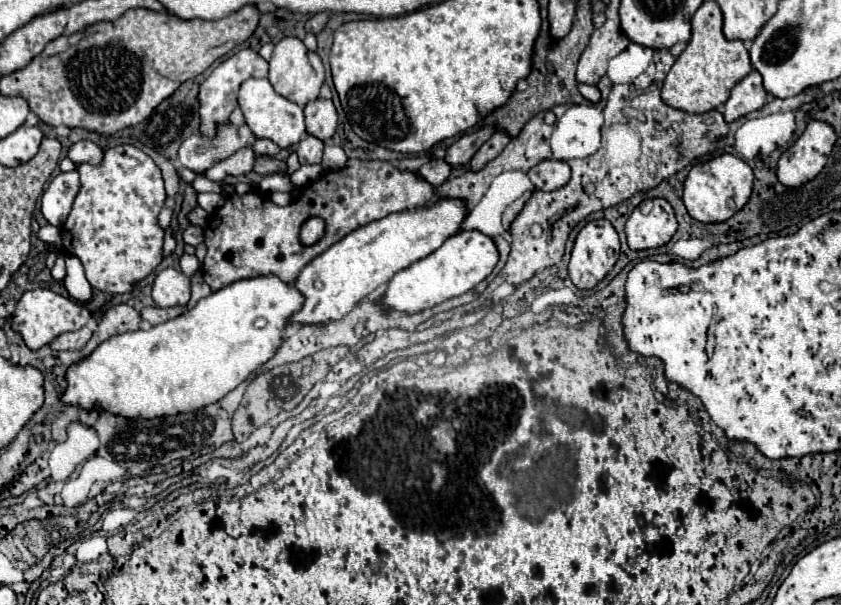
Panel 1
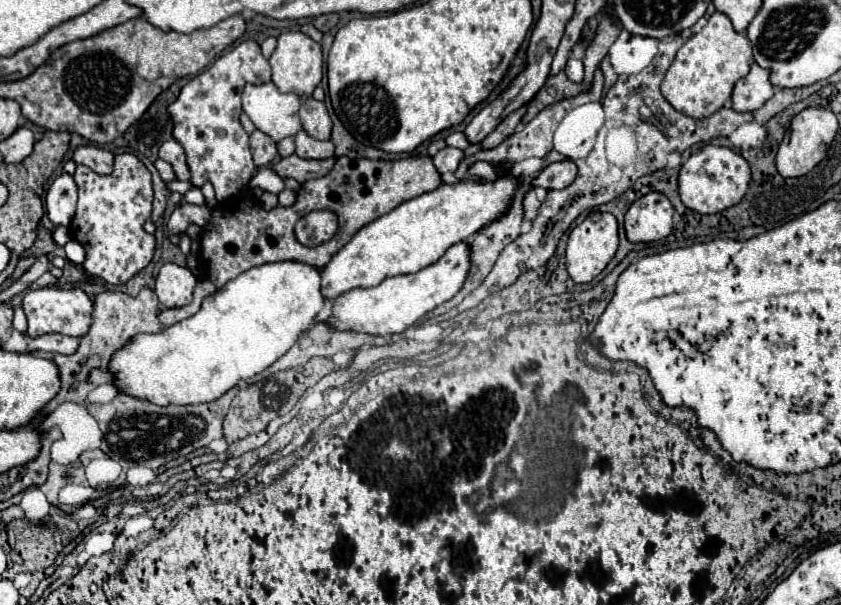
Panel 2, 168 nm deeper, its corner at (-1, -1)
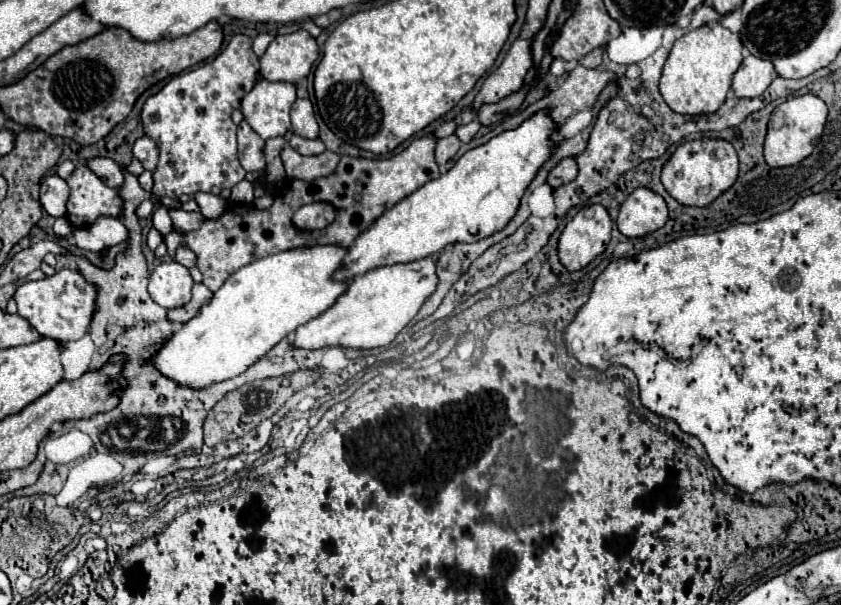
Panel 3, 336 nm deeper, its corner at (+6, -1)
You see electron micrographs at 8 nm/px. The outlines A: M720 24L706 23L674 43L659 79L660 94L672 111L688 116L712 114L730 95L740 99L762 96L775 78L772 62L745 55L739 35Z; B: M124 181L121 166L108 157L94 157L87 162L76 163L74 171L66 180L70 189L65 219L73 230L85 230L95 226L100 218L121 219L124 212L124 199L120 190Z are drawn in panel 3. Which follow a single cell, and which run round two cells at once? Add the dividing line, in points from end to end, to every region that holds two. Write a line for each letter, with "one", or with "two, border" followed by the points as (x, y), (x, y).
A: two, border (744, 54), (739, 67), (731, 78), (731, 94)
B: two, border (84, 162), (106, 184), (119, 190)

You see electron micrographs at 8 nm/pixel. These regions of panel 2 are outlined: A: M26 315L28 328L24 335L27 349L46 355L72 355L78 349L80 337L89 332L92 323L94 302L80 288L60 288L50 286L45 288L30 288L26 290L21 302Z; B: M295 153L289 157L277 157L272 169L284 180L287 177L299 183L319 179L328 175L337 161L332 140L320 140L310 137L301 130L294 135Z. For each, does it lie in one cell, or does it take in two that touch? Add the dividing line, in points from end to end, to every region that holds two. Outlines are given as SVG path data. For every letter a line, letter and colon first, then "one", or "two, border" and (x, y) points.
A: two, border (25, 334), (34, 337), (46, 332), (58, 332), (79, 339)
B: two, border (294, 153), (304, 158), (319, 159), (334, 156)

